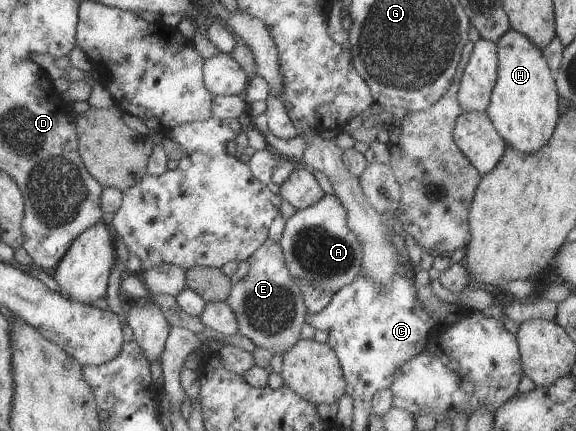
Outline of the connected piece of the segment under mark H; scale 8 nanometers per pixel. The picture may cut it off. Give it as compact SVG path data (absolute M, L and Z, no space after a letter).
M508 29L496 42L497 79L485 113L504 143L523 153L546 144L558 120L558 94L554 75L541 50L521 32Z

